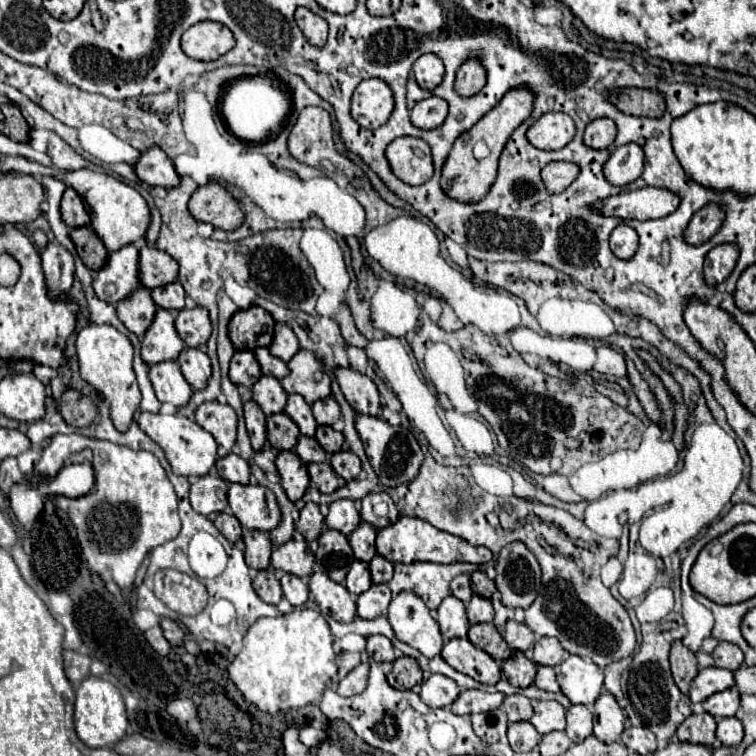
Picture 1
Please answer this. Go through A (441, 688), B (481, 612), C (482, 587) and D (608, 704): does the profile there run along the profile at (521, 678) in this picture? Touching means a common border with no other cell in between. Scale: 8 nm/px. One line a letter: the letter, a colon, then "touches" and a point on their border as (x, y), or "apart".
A: apart
B: apart
C: apart
D: apart

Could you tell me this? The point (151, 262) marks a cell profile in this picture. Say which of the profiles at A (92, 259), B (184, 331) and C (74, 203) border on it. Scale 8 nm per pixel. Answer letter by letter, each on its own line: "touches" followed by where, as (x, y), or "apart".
A: apart
B: apart
C: apart

